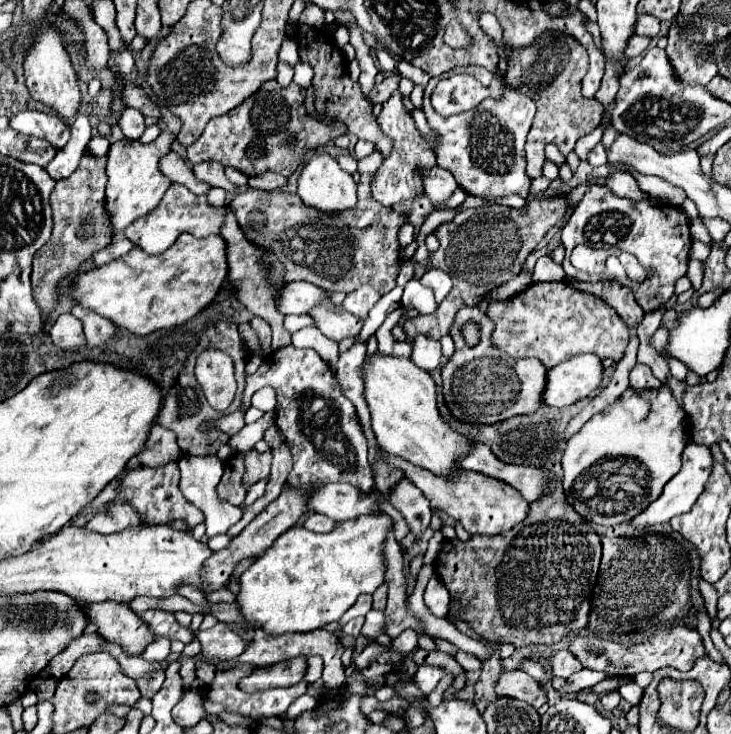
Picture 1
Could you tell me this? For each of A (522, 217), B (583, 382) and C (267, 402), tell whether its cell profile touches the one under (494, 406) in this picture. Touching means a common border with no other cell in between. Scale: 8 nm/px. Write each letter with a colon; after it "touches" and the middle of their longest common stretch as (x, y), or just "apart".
A: touches (457, 311)
B: touches (543, 386)
C: apart

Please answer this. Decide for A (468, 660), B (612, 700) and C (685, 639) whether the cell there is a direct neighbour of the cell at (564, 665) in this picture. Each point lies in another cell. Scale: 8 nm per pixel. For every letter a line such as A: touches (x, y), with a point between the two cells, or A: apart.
A: apart
B: apart
C: touches (576, 658)

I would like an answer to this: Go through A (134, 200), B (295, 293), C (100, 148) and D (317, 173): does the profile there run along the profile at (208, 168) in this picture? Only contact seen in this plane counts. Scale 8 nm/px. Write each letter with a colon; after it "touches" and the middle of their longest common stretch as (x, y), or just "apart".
A: apart
B: apart
C: apart
D: apart

